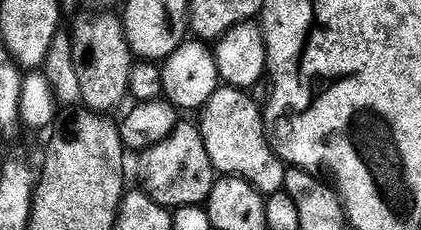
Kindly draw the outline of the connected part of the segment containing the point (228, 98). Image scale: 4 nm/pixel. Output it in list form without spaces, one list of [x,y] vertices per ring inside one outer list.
[[[216,88],[211,98],[201,107],[201,113],[198,115],[200,118],[197,119],[197,134],[211,166],[220,175],[244,178],[260,191],[267,192],[272,189],[271,173],[275,170],[277,158],[265,141],[257,114],[251,111],[251,106],[243,99],[243,94],[244,91],[239,88]]]

